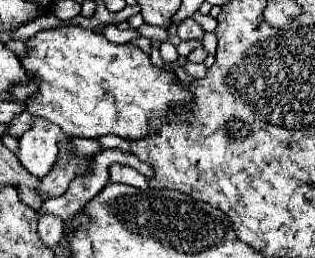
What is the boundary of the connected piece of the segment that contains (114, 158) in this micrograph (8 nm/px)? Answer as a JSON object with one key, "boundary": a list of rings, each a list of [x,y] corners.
{"boundary":[[[103,149],[101,153],[97,153],[93,157],[93,169],[91,175],[87,177],[77,177],[73,179],[73,183],[69,185],[69,189],[59,195],[59,197],[51,197],[43,203],[43,207],[39,209],[41,215],[55,215],[63,221],[71,219],[73,215],[81,213],[85,209],[85,205],[105,187],[105,183],[109,181],[109,165],[111,163],[123,163],[123,165],[131,165],[133,169],[137,169],[139,173],[143,173],[145,177],[155,177],[155,171],[151,169],[151,165],[139,161],[139,157],[135,157],[133,153],[123,153],[119,149]]]}

